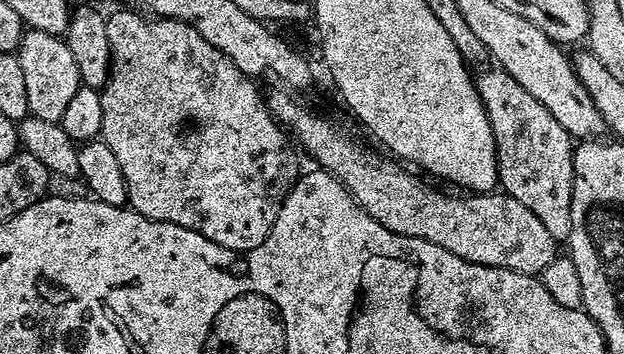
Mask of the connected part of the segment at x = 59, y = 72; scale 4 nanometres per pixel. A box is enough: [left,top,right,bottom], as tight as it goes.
[17,28,81,122]

